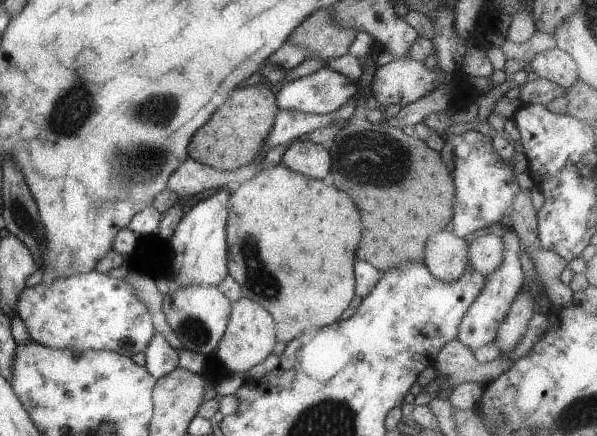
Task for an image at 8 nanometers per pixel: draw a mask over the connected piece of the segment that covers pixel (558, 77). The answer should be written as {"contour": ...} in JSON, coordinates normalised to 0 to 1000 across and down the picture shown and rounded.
{"contour":[[[935,108],[898,124],[888,140],[888,151],[905,179],[948,204],[970,179],[961,133]]]}

